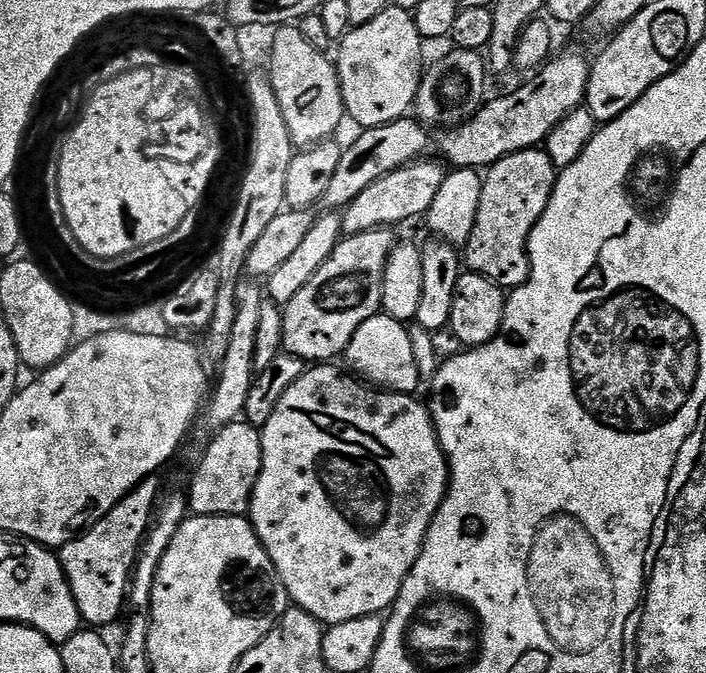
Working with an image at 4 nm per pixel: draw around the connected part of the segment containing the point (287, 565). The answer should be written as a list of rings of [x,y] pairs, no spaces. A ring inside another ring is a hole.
[[[324,362],[305,370],[302,378],[298,378],[298,382],[294,382],[294,386],[290,386],[290,390],[282,394],[282,402],[278,402],[278,406],[274,406],[274,414],[270,414],[270,422],[266,422],[260,429],[262,466],[252,491],[250,505],[250,519],[254,530],[266,554],[270,554],[274,570],[278,570],[278,578],[288,591],[289,601],[295,607],[306,610],[306,614],[325,626],[354,622],[354,618],[363,616],[378,616],[391,609],[402,590],[402,582],[406,582],[414,562],[418,562],[418,554],[424,545],[430,522],[434,514],[438,514],[444,495],[448,492],[448,459],[444,457],[429,405],[425,401],[423,404],[416,400],[415,395],[373,390],[361,383],[355,375],[347,371],[339,372],[332,367],[336,366]]]

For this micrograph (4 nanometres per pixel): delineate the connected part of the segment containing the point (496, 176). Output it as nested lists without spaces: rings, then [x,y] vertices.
[[[543,147],[515,152],[487,169],[482,202],[478,202],[478,218],[474,218],[474,230],[462,248],[467,271],[490,278],[490,282],[505,290],[527,282],[530,274],[528,239],[550,202],[557,175],[558,170]]]

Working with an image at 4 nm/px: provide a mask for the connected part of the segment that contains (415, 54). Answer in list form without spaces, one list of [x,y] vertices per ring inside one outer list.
[[[390,6],[378,18],[349,30],[339,41],[340,53],[334,56],[347,119],[361,129],[405,119],[413,111],[420,77],[426,71],[424,47],[415,15],[406,8]]]

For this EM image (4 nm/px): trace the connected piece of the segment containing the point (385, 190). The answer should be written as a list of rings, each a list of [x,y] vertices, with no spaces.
[[[421,158],[415,164],[402,166],[366,186],[366,190],[362,190],[362,194],[355,196],[351,204],[343,209],[344,236],[362,234],[375,228],[392,228],[407,220],[416,220],[419,216],[420,219],[427,217],[446,175],[445,165],[440,164],[435,164],[432,158]]]

